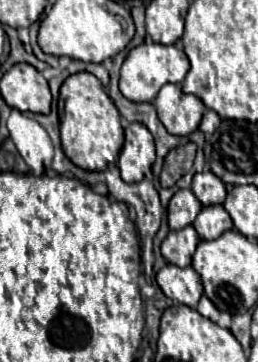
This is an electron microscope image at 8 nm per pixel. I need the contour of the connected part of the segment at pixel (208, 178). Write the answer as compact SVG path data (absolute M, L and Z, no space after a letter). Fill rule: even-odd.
M203 170L197 172L193 176L193 184L191 190L195 192L197 200L203 206L211 206L211 204L223 204L225 200L225 184L211 172L211 170Z

